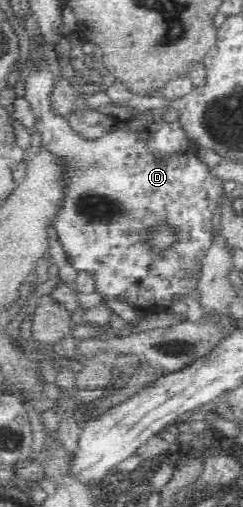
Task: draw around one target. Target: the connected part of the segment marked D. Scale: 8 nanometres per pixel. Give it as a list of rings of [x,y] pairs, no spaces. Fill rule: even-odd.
[[[22,25],[28,35],[28,48],[26,50],[27,60],[26,67],[24,69],[25,78],[25,98],[29,101],[35,116],[37,117],[38,133],[42,139],[42,147],[45,151],[49,152],[59,163],[59,167],[63,169],[62,186],[63,188],[63,204],[61,208],[57,210],[57,214],[52,216],[52,226],[54,243],[56,245],[56,253],[58,254],[59,261],[63,265],[64,271],[71,276],[71,273],[87,272],[93,276],[95,280],[97,294],[102,294],[106,298],[115,296],[121,302],[129,304],[138,315],[140,324],[145,323],[145,319],[148,314],[159,314],[159,312],[168,312],[169,308],[175,304],[176,300],[183,300],[182,296],[187,296],[191,292],[197,292],[198,281],[202,272],[202,264],[205,256],[207,256],[207,250],[213,246],[213,236],[218,226],[217,215],[219,205],[227,191],[226,182],[222,178],[212,176],[212,161],[208,161],[206,164],[203,162],[197,162],[195,158],[195,152],[201,152],[197,145],[191,146],[192,141],[188,140],[179,122],[172,117],[172,111],[167,108],[155,108],[145,110],[145,112],[133,112],[130,114],[122,114],[122,119],[113,133],[108,133],[106,136],[101,136],[99,139],[86,140],[80,135],[77,135],[66,116],[60,114],[53,114],[50,107],[50,98],[52,90],[55,88],[55,84],[59,77],[59,73],[54,70],[54,66],[51,64],[49,48],[39,32],[36,31],[33,25]],[[155,226],[168,226],[174,230],[174,243],[171,243],[164,251],[155,251],[155,245],[151,241],[149,232],[153,232]]]

